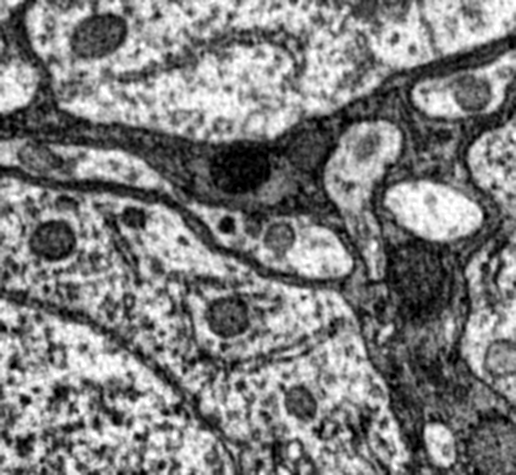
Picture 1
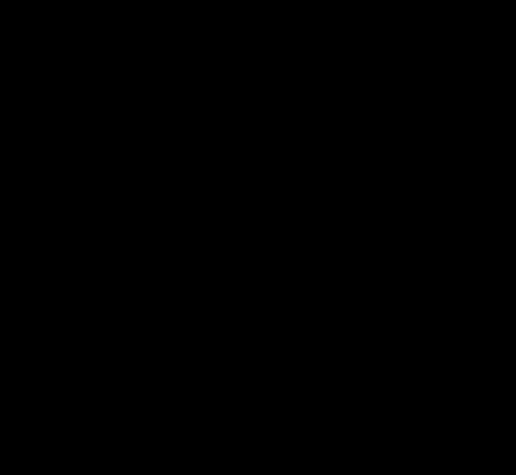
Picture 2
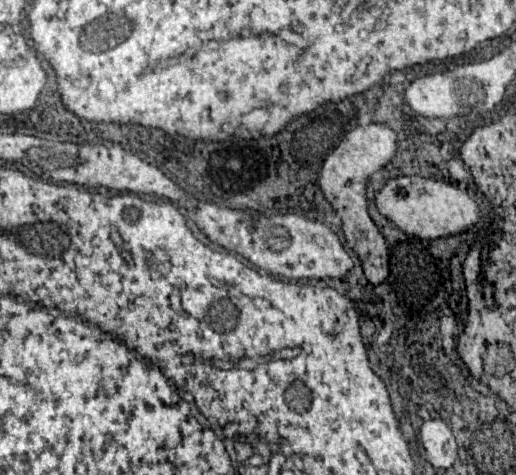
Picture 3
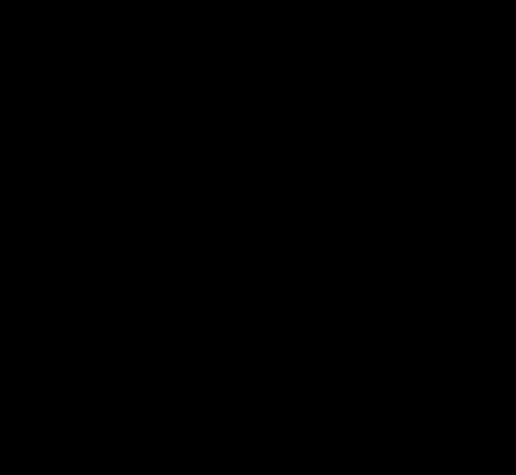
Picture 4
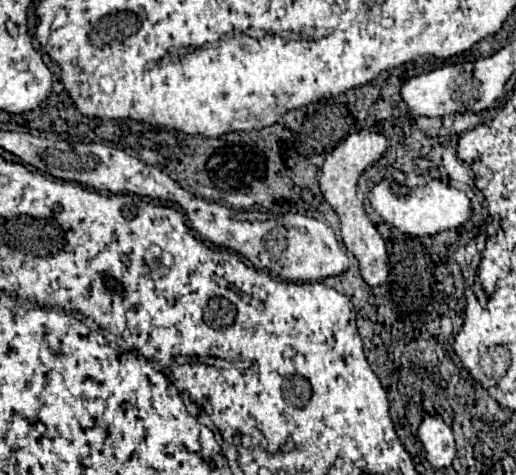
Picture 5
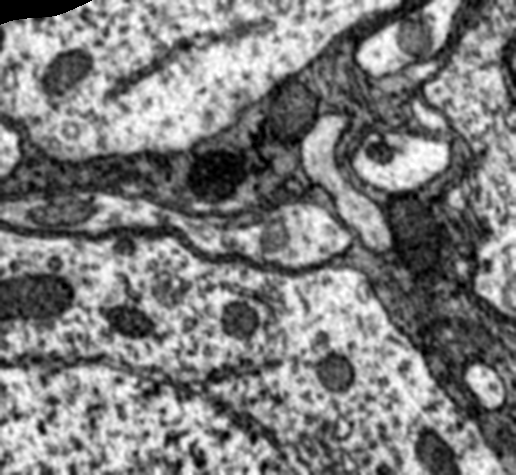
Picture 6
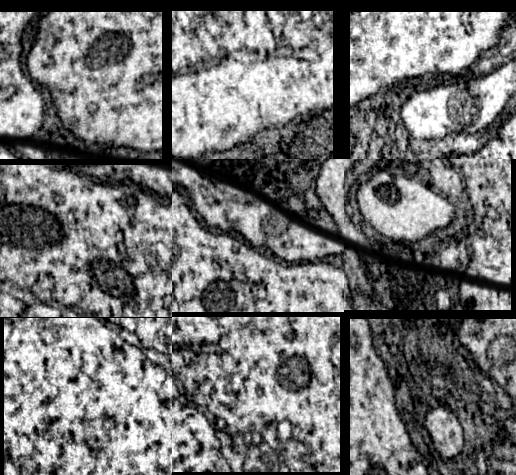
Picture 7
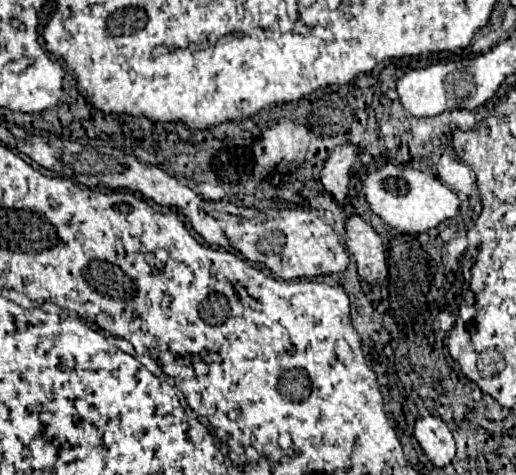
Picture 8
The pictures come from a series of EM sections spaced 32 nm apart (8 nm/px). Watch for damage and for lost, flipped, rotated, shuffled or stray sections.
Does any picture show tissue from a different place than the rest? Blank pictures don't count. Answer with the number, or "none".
none

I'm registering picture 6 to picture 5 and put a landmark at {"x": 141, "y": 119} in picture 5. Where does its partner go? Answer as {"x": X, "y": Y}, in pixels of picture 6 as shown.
{"x": 113, "y": 155}

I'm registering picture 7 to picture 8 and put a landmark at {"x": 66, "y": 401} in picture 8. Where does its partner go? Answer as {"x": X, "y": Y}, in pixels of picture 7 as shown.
{"x": 71, "y": 394}

